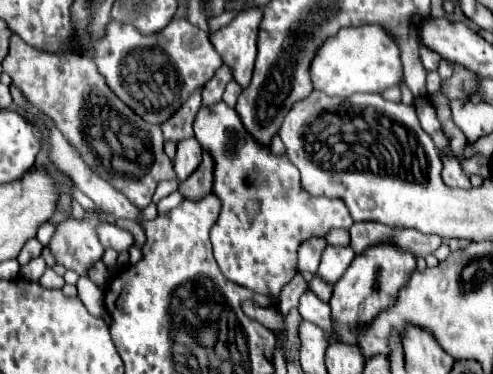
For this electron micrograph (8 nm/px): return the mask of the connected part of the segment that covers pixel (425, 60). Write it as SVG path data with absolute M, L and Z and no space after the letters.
M424 46L420 48L420 62L422 62L422 66L426 68L426 72L432 72L432 70L436 70L440 60L442 60L442 58L440 58L436 52L432 52L432 50L424 48Z

